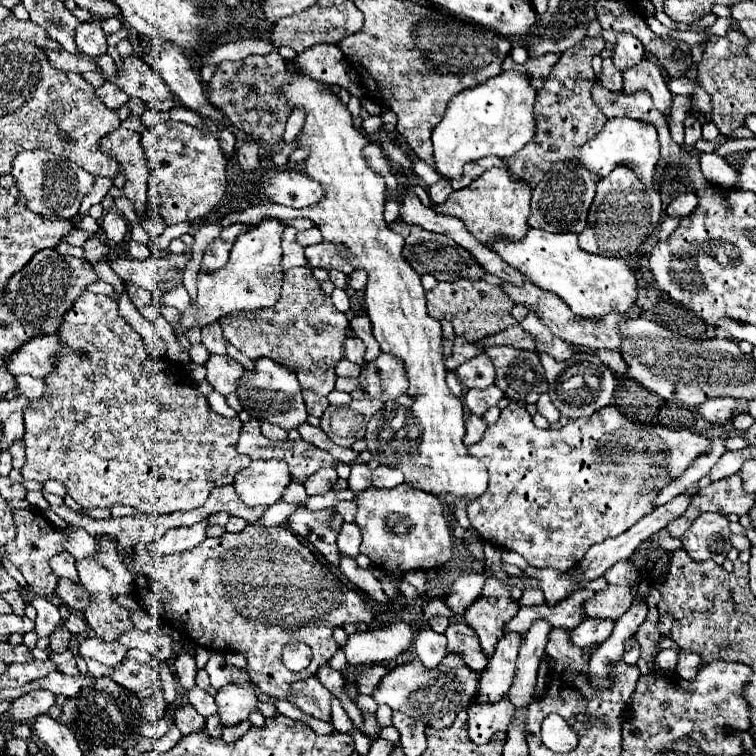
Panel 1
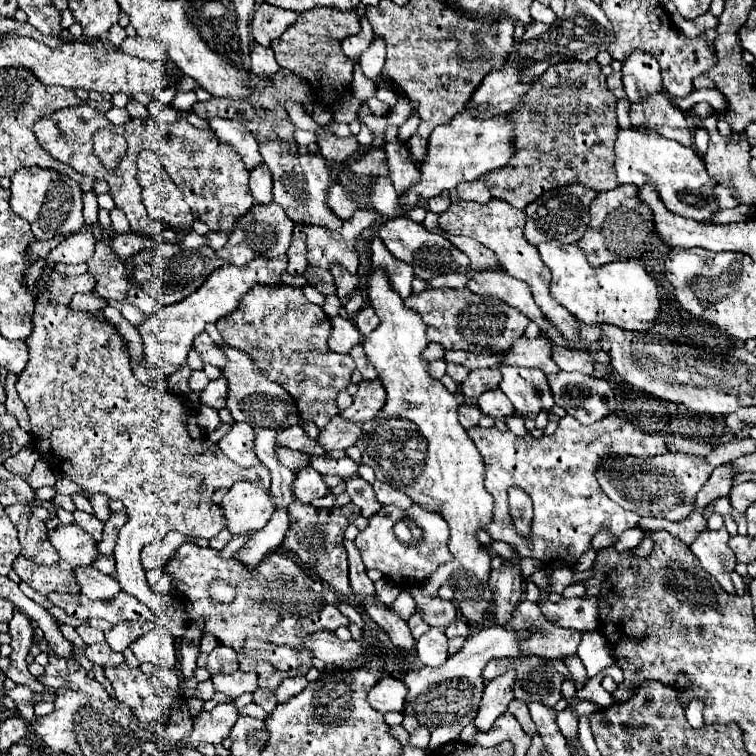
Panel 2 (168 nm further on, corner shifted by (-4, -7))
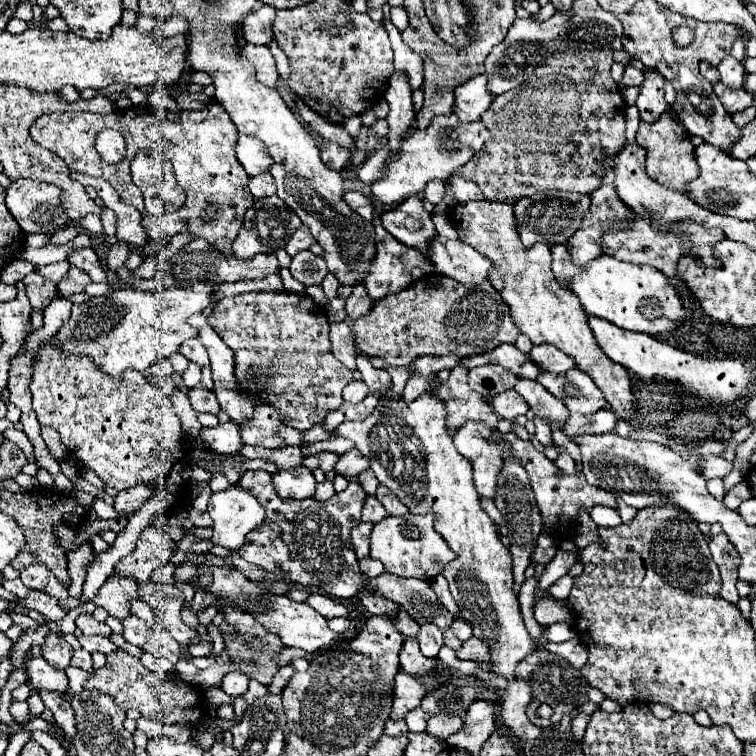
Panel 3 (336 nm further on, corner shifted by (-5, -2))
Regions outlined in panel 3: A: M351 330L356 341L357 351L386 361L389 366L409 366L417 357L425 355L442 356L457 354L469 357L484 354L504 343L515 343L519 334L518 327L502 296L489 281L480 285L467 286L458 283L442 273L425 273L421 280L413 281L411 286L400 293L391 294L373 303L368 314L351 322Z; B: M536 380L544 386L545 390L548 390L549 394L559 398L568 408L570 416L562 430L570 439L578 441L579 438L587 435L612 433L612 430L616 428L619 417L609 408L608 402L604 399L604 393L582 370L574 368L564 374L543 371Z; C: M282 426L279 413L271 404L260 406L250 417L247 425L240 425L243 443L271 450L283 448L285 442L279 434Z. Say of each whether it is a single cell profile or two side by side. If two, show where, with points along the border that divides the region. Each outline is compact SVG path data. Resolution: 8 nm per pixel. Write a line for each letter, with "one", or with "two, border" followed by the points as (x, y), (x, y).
A: one
B: two, border (608, 408), (600, 409), (591, 414), (570, 413)
C: one

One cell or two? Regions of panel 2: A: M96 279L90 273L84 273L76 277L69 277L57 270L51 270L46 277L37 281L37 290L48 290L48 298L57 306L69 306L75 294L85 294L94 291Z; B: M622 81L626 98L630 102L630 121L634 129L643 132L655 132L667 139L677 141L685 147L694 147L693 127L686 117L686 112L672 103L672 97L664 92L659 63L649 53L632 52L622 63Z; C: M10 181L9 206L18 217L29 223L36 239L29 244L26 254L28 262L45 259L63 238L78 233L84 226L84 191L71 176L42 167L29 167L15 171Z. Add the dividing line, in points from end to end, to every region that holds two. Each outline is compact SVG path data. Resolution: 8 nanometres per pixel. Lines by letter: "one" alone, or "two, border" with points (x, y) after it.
A: one
B: two, border (663, 92), (659, 91), (649, 94), (637, 103), (630, 104)
C: two, border (64, 237), (57, 235), (47, 240), (36, 240)

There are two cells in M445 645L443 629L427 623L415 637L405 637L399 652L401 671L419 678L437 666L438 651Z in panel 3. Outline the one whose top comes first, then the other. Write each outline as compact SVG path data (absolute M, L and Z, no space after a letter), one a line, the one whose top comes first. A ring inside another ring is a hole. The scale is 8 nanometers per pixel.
M427 623L421 625L420 633L415 636L420 647L420 652L427 658L436 659L438 651L445 645L443 629Z
M405 637L399 652L401 671L419 678L421 675L432 673L437 666L433 658L427 658L420 652L420 647L415 637Z

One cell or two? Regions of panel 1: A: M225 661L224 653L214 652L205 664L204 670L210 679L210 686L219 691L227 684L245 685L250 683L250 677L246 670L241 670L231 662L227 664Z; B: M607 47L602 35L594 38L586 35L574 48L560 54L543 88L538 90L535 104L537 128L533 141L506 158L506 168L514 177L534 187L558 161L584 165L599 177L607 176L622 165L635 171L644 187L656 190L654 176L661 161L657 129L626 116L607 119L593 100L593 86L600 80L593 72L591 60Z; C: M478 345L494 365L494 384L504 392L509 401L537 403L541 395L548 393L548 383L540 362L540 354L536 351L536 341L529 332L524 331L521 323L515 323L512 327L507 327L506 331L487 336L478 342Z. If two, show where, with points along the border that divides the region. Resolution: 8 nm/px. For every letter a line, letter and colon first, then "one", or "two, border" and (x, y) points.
A: one
B: two, border (608, 119), (597, 133), (577, 148), (577, 157), (582, 164)
C: two, border (482, 350), (491, 344), (510, 344), (518, 348), (535, 351)

